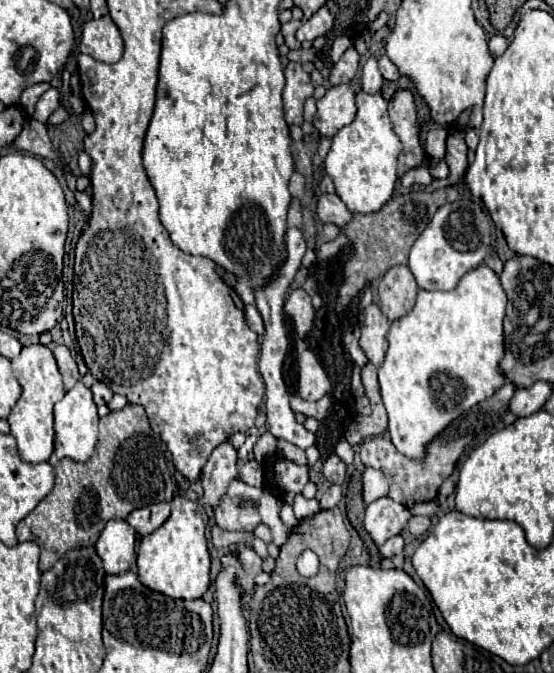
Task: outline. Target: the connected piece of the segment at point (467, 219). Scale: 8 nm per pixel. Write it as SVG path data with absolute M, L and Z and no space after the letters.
M462 198L452 204L444 204L428 228L418 236L410 250L408 268L412 270L416 284L422 290L454 290L458 280L482 264L490 248L490 220L482 206Z

